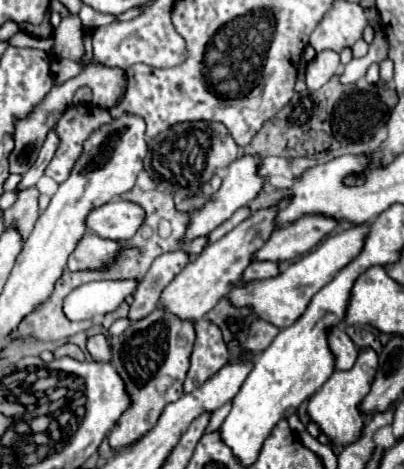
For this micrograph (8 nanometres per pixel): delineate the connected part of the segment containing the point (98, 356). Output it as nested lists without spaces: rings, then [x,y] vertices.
[[[102,334],[88,340],[88,352],[94,356],[94,360],[110,362],[110,346]]]

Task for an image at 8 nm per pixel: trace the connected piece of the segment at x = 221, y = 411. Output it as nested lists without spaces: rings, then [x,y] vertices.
[[[226,402],[222,408],[218,408],[214,414],[212,414],[212,418],[210,418],[210,424],[208,424],[208,432],[214,432],[222,422],[224,422],[224,418],[230,414],[230,402]]]

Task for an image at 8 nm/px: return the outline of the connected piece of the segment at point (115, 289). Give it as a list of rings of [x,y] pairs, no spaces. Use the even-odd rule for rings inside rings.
[[[98,280],[88,282],[74,288],[66,298],[62,312],[68,320],[92,320],[114,312],[126,296],[134,294],[138,288],[138,280]]]

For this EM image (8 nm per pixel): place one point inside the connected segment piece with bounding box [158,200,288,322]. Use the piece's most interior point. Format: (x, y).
(202, 283)

